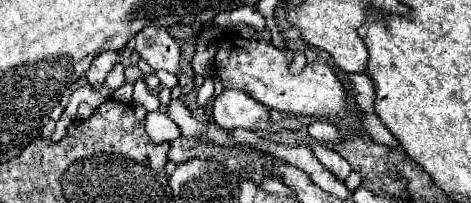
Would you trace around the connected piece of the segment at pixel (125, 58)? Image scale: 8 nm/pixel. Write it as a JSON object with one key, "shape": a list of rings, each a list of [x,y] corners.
{"shape":[[[129,43],[129,45],[121,51],[121,55],[119,55],[119,63],[121,63],[123,67],[135,67],[137,61],[139,61],[139,55],[137,55],[137,51],[133,49],[133,43]]]}

